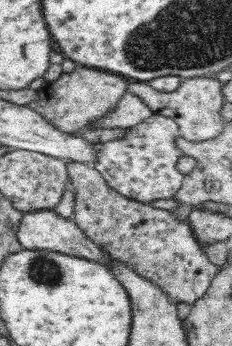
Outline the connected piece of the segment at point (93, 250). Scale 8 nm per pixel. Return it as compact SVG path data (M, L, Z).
M41 209L40 211L27 211L19 222L17 238L21 248L25 250L45 250L61 253L67 256L76 256L85 260L99 263L112 270L114 259L103 249L97 246L72 219L65 220L54 210Z

